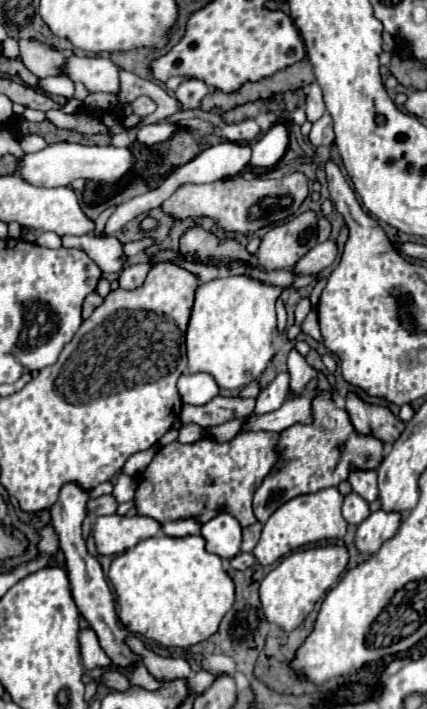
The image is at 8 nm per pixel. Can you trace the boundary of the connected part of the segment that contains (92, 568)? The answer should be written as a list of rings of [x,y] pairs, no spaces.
[[[78,482],[64,484],[62,490],[60,490],[58,500],[50,508],[52,528],[54,528],[54,534],[58,536],[58,544],[60,544],[62,552],[66,556],[72,596],[74,596],[74,602],[78,606],[80,614],[90,622],[92,630],[96,632],[96,636],[100,640],[100,646],[106,650],[108,658],[112,660],[112,666],[126,666],[132,660],[140,662],[140,658],[136,654],[132,654],[132,650],[124,644],[124,638],[126,638],[128,632],[118,622],[118,612],[116,612],[116,606],[114,606],[112,592],[110,592],[110,588],[106,584],[104,572],[102,572],[98,560],[86,552],[86,544],[84,544],[84,538],[82,538],[82,520],[86,516],[88,498],[90,498],[90,492],[86,488],[82,488]]]

